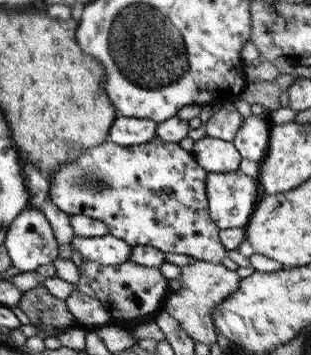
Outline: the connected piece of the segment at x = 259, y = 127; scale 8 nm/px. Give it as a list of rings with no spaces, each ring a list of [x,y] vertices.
[[[246,116],[231,142],[242,159],[261,162],[268,151],[268,134],[269,124],[262,116]]]

